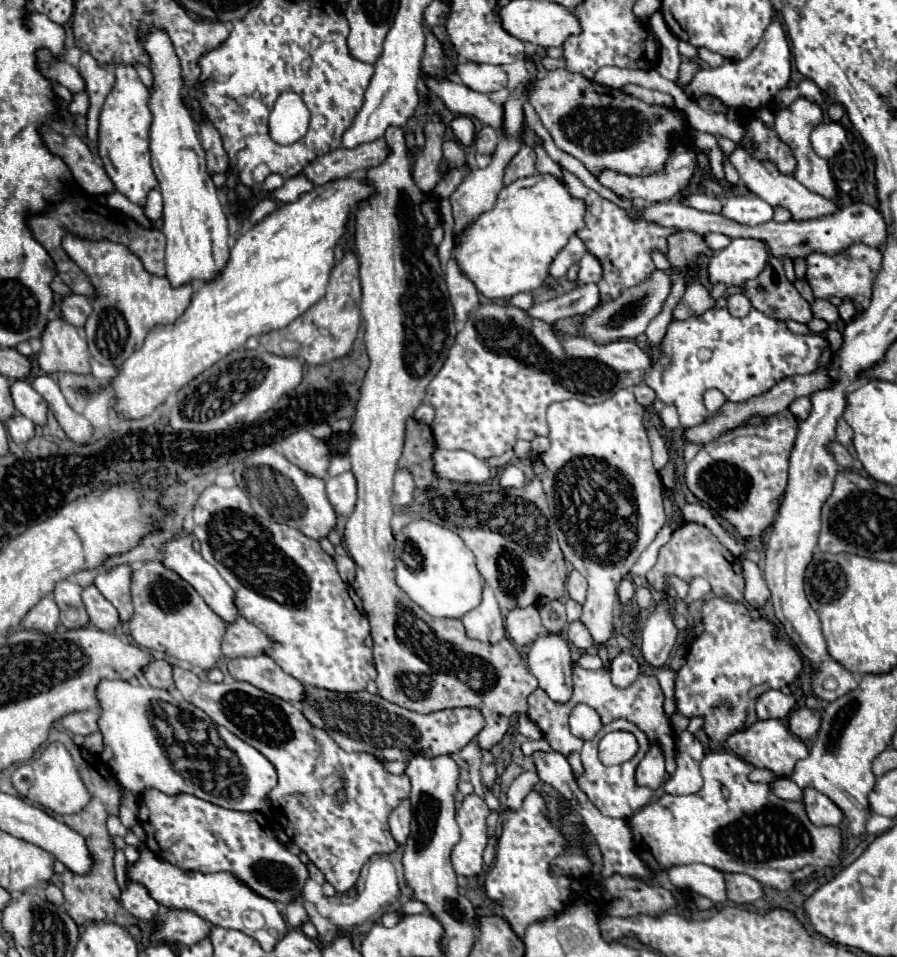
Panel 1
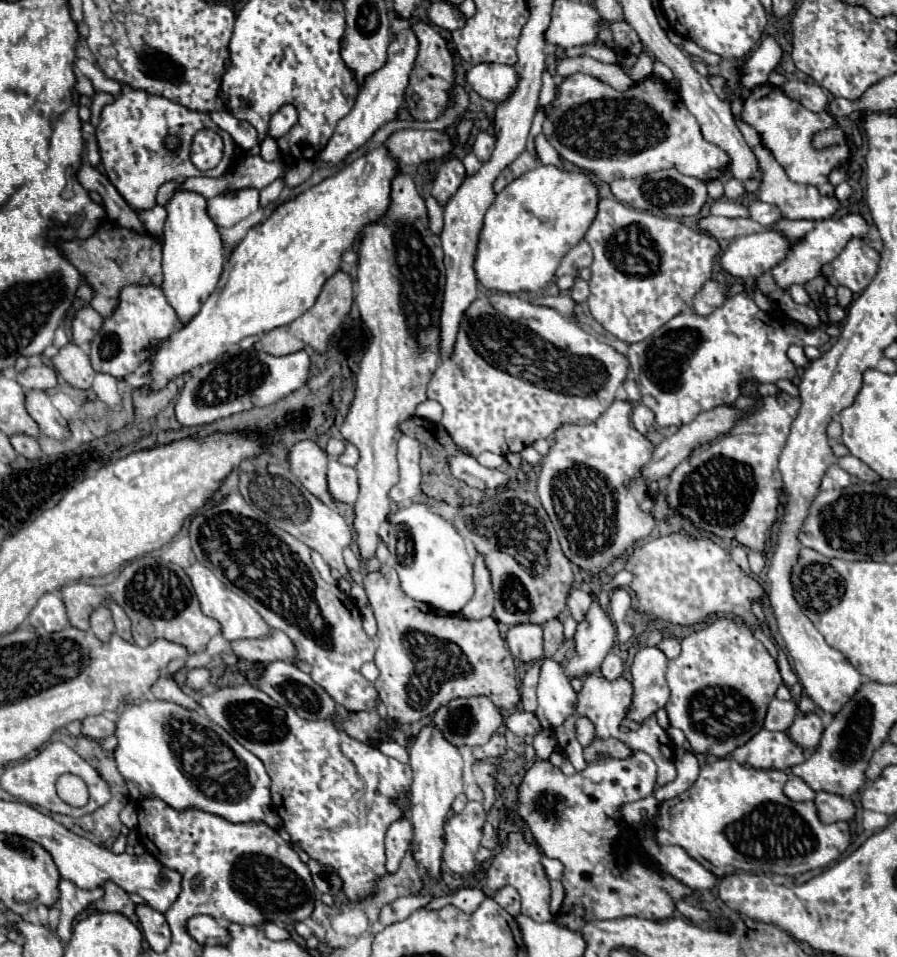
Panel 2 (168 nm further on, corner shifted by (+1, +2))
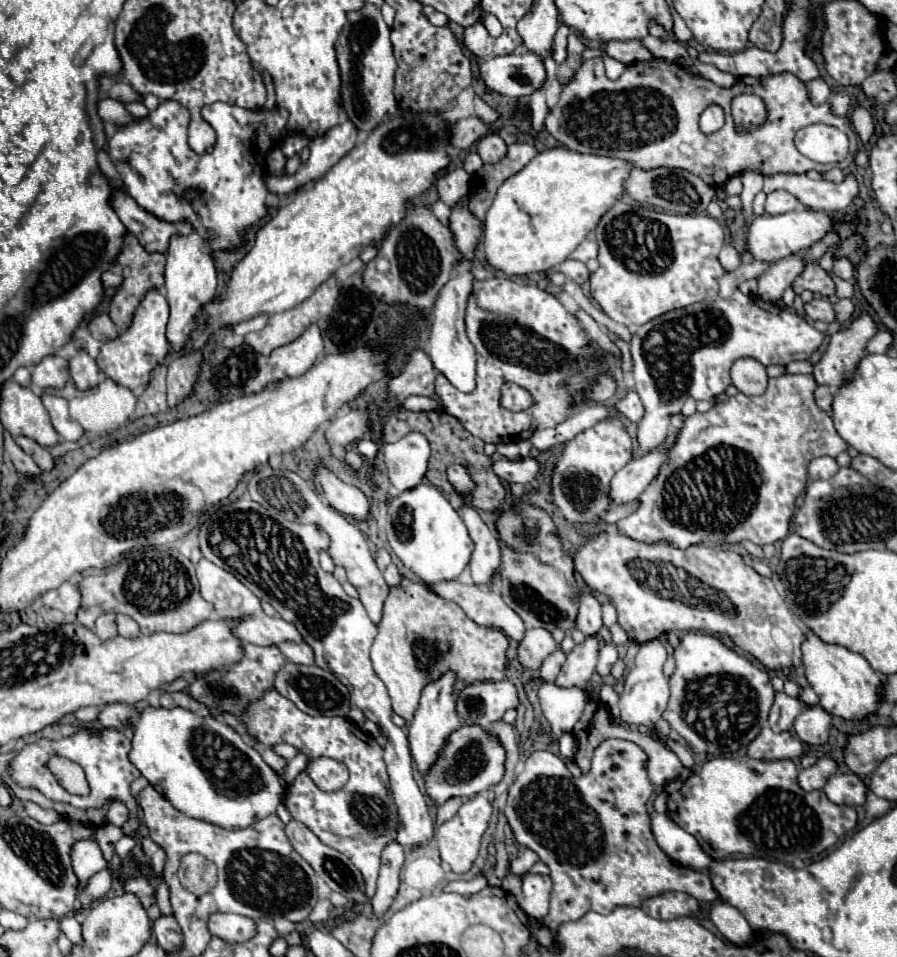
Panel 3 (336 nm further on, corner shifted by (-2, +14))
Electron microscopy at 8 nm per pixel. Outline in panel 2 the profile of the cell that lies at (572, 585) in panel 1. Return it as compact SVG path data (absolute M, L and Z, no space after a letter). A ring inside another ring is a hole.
M575 588L575 590L569 594L569 598L567 598L567 608L569 608L569 612L573 614L573 618L575 618L577 622L583 620L583 616L585 616L587 610L589 610L589 604L591 604L591 594L589 594L589 592L581 592L579 588Z

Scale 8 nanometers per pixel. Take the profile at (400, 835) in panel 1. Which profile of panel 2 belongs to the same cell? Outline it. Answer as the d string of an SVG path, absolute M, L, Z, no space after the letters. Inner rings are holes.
M403 816L397 822L393 822L387 830L385 838L385 850L387 850L387 872L395 872L399 868L401 858L409 850L413 838L413 826L411 822Z

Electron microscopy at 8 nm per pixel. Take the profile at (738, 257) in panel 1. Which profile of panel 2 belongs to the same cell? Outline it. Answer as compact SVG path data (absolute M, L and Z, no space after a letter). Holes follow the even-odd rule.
M755 232L755 234L749 234L749 236L741 236L741 238L735 238L725 252L721 252L719 256L719 264L725 272L729 272L731 276L735 278L757 278L759 272L767 272L771 270L777 262L781 262L785 256L787 256L787 240L783 238L783 234L779 232Z

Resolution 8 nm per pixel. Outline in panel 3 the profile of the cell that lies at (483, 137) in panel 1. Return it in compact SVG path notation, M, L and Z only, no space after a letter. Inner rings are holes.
M492 134L482 138L482 142L478 142L476 152L484 164L496 164L506 156L506 144L498 134Z

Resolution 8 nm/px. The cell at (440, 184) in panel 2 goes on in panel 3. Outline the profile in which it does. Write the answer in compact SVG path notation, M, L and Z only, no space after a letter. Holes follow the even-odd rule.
M456 168L452 172L446 172L438 182L436 182L436 188L438 188L438 194L440 194L440 200L454 208L466 194L468 194L468 186L470 184L470 174L464 170L464 168Z

